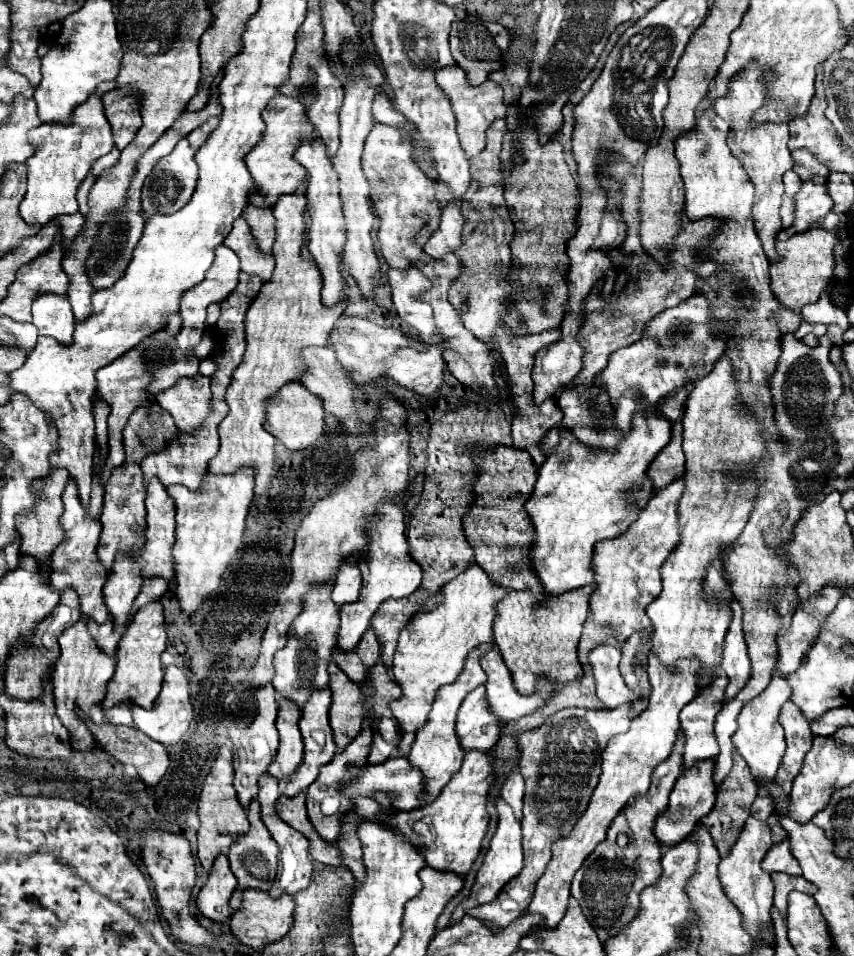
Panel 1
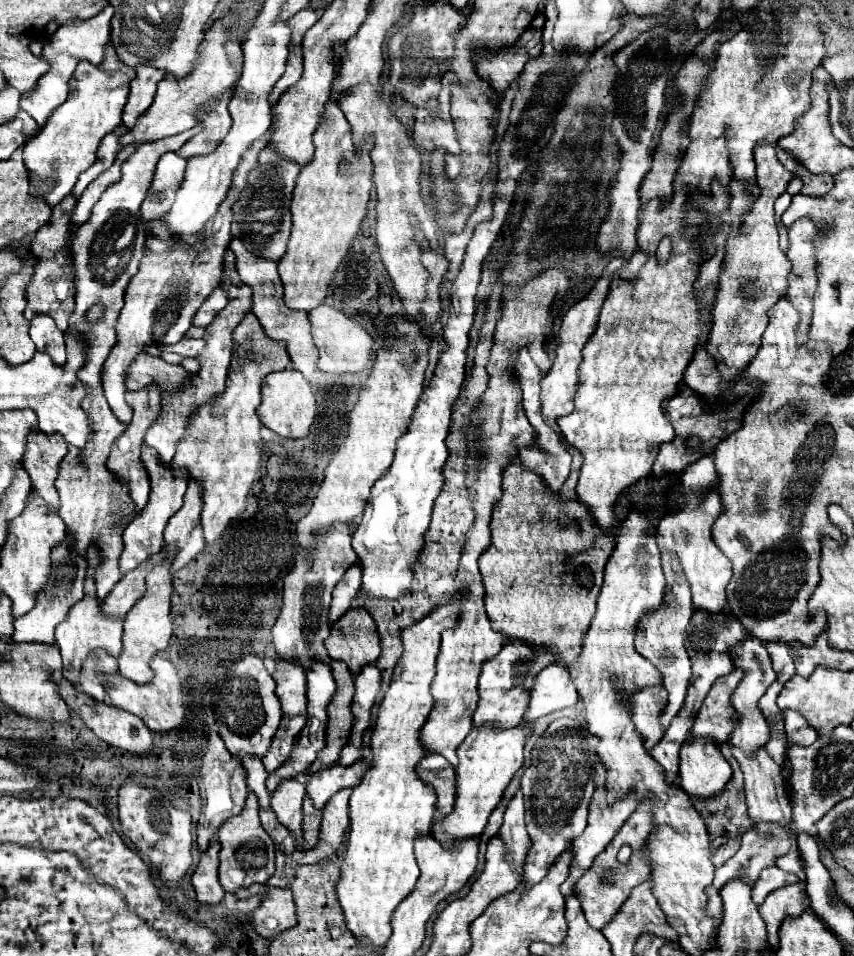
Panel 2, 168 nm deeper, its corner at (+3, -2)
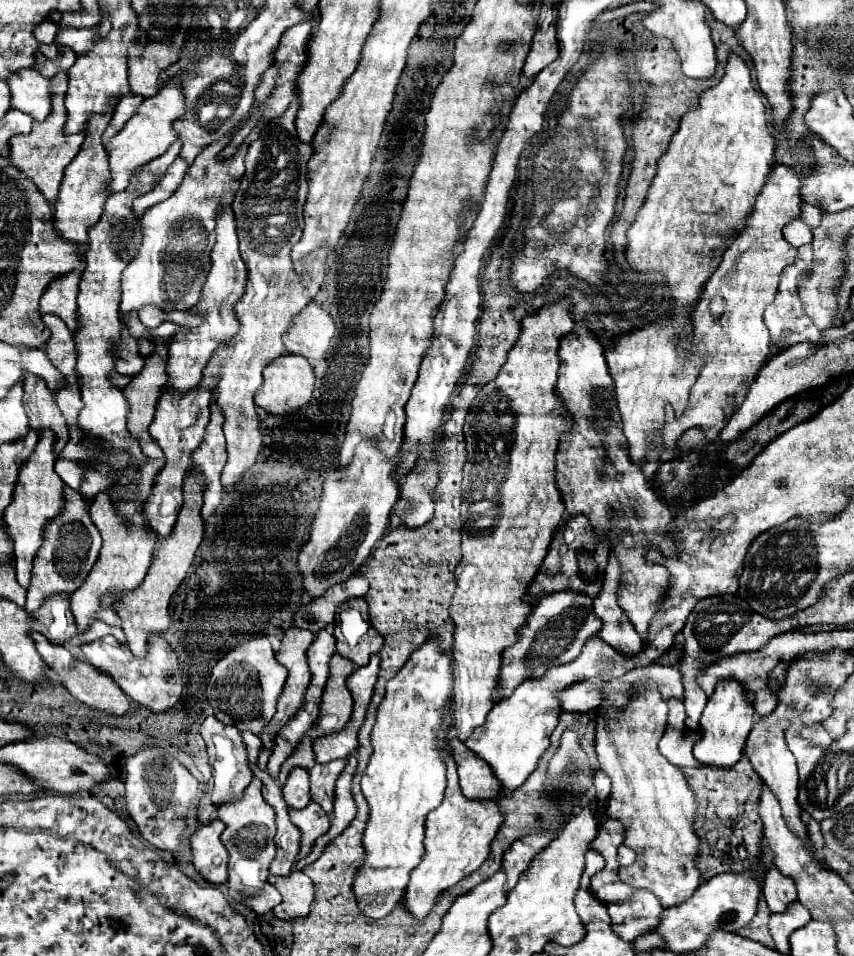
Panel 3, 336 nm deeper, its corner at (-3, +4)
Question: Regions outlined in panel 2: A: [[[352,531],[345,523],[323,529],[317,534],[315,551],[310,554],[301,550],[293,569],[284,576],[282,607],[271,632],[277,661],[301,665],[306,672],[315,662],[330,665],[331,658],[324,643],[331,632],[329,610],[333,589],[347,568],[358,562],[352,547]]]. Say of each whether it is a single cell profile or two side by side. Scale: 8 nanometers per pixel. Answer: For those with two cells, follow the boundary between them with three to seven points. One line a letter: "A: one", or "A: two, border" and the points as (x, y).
A: one

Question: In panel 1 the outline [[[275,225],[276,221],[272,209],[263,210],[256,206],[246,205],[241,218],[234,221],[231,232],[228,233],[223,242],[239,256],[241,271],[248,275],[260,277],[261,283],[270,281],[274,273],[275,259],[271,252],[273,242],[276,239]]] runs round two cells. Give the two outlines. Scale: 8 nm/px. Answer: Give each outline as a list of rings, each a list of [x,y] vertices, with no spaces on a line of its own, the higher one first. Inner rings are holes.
[[[246,205],[241,217],[247,220],[260,250],[264,255],[271,255],[273,242],[276,239],[276,221],[272,209],[263,210],[256,206]]]
[[[243,217],[237,218],[228,236],[224,239],[223,244],[234,250],[239,256],[241,271],[248,275],[260,277],[261,283],[271,280],[275,259],[273,255],[264,255],[260,250],[258,241],[252,234],[252,230]]]

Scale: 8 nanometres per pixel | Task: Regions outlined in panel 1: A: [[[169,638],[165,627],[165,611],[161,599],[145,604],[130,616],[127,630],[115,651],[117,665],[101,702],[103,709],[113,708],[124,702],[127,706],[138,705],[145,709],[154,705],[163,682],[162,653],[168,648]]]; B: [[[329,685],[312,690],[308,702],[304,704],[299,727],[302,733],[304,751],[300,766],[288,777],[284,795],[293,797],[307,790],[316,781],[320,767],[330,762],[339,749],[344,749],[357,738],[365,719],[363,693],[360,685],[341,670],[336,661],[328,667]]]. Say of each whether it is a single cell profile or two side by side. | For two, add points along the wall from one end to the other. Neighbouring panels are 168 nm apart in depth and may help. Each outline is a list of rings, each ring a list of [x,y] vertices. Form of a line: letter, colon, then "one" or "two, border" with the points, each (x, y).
A: one
B: two, border (329, 685), (331, 703), (328, 712), (328, 722), (333, 740), (338, 749)

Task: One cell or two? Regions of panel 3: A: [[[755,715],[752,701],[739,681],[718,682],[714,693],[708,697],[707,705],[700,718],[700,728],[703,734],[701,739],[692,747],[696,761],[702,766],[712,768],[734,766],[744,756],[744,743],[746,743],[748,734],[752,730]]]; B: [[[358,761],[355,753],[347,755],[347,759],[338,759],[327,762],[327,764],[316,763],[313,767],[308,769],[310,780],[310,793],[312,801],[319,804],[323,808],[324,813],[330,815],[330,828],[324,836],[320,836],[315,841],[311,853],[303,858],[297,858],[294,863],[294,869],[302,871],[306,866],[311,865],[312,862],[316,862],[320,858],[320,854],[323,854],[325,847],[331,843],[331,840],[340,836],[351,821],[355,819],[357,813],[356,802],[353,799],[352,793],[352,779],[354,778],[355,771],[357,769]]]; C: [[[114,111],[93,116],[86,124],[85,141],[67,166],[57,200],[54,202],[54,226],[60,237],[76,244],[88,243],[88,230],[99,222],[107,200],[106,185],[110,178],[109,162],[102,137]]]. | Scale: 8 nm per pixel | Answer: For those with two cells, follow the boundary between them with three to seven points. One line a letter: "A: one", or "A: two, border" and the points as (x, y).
A: one
B: two, border (347, 759), (333, 785), (333, 811), (331, 815)
C: one

